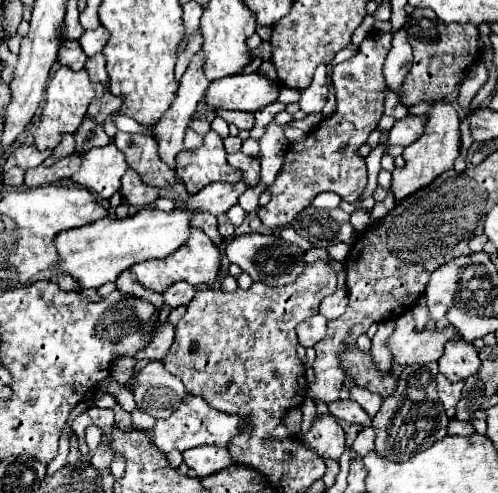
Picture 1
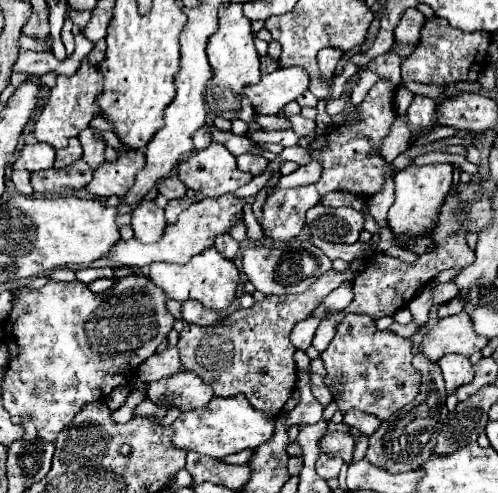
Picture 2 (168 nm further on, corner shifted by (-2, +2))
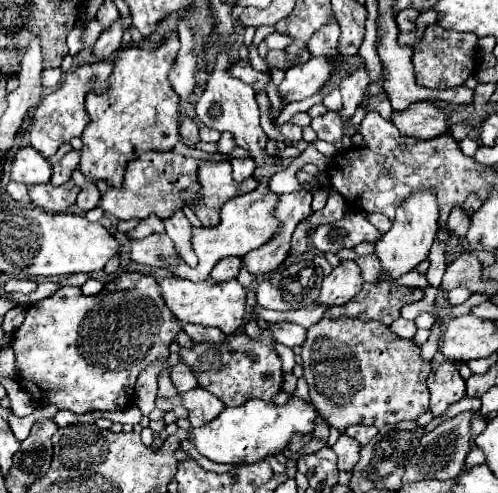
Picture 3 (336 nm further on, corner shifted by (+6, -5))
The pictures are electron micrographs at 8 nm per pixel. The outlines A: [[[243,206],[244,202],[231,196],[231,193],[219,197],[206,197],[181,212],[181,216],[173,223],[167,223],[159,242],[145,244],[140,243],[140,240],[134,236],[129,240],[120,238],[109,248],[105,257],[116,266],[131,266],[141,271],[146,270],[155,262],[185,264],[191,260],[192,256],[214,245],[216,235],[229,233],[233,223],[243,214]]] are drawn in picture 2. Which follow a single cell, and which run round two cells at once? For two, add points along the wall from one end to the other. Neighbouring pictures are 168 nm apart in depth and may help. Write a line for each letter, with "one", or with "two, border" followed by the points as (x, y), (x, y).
A: one

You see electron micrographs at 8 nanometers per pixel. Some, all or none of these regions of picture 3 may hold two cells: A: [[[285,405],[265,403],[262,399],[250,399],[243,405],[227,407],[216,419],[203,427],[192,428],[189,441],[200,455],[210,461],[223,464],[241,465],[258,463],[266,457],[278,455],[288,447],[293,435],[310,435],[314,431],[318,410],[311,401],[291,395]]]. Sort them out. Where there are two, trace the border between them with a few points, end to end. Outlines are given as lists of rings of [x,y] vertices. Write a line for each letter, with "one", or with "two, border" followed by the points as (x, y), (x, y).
A: one

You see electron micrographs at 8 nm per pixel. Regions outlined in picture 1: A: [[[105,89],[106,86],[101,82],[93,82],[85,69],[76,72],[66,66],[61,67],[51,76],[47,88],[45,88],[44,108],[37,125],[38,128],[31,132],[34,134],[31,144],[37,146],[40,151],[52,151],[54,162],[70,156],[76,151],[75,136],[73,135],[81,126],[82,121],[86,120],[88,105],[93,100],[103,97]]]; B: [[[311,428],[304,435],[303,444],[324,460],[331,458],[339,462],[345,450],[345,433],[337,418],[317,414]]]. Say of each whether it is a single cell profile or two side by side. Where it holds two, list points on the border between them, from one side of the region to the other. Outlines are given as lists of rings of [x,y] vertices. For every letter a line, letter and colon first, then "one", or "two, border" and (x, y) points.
A: two, border (73, 134), (65, 133), (59, 144), (50, 150)
B: one

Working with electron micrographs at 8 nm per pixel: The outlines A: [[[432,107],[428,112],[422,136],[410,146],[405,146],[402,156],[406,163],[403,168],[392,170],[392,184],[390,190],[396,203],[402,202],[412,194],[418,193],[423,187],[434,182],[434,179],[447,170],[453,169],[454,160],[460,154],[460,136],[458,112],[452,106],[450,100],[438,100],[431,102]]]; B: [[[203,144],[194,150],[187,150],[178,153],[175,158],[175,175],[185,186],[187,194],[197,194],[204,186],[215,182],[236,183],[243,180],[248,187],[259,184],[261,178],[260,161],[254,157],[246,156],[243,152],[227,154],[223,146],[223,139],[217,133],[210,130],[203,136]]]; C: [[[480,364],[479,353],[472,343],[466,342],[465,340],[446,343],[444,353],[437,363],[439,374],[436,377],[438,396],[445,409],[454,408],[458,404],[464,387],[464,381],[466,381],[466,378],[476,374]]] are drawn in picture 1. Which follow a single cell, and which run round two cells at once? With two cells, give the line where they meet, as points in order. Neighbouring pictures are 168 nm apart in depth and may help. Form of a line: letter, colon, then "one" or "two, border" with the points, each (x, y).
A: one
B: two, border (227, 154), (226, 160), (241, 172), (243, 179)
C: two, border (439, 373), (450, 382), (463, 381)

